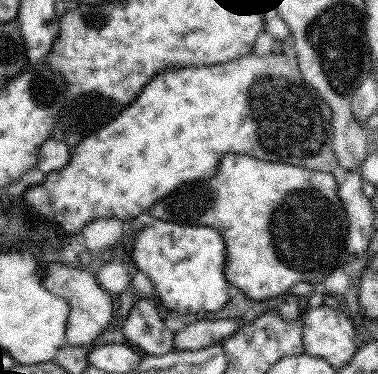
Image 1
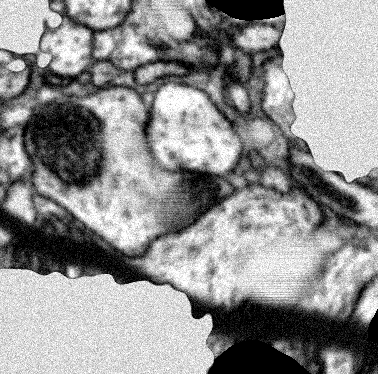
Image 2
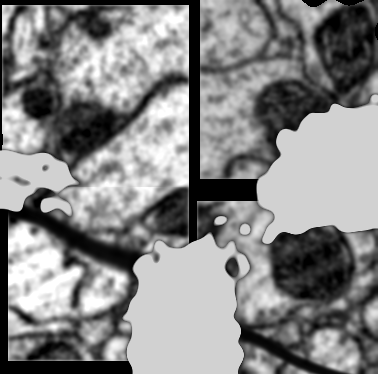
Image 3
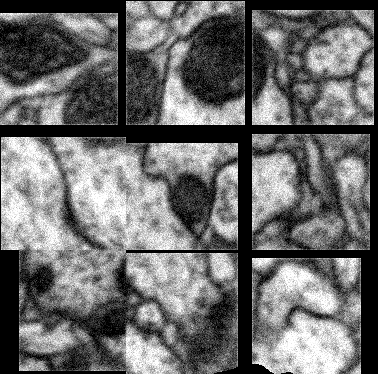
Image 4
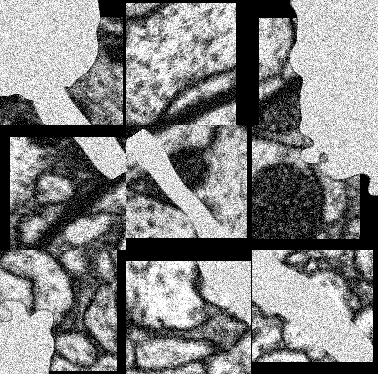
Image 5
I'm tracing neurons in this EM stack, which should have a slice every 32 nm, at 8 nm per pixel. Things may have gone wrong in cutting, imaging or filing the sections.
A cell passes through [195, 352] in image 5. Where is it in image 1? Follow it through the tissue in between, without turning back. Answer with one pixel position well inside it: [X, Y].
[202, 334]

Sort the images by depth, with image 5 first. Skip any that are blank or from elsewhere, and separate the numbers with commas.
5, 1, 4, 3, 2

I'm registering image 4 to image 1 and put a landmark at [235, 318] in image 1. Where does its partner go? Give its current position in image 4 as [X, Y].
[305, 146]

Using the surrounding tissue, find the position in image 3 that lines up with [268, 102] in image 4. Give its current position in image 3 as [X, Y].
[277, 301]

